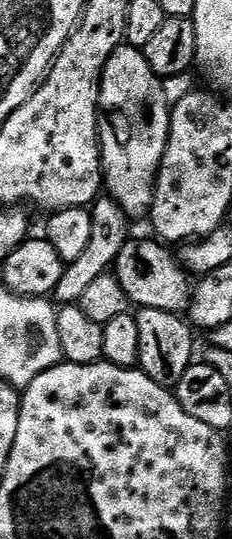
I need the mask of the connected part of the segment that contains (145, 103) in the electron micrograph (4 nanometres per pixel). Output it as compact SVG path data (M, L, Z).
M129 45L119 47L111 57L106 71L102 74L100 96L100 146L102 148L102 173L104 187L109 198L117 201L124 213L134 221L145 216L154 203L154 185L158 182L158 170L170 136L171 104L166 104L162 92L163 80L152 73L145 54L139 48Z

